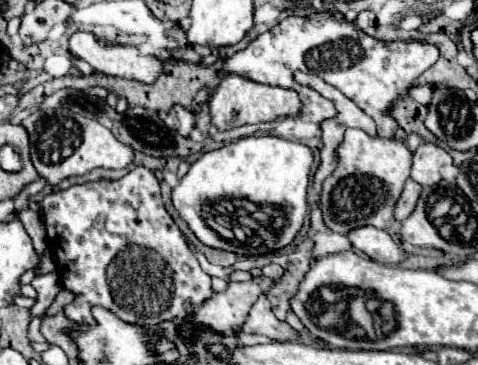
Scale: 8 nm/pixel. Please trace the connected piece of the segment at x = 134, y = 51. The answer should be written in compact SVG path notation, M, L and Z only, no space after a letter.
M75 33L69 39L69 49L77 59L87 61L95 71L135 79L151 85L163 73L163 61L157 57L145 57L137 47L101 45L91 33Z

